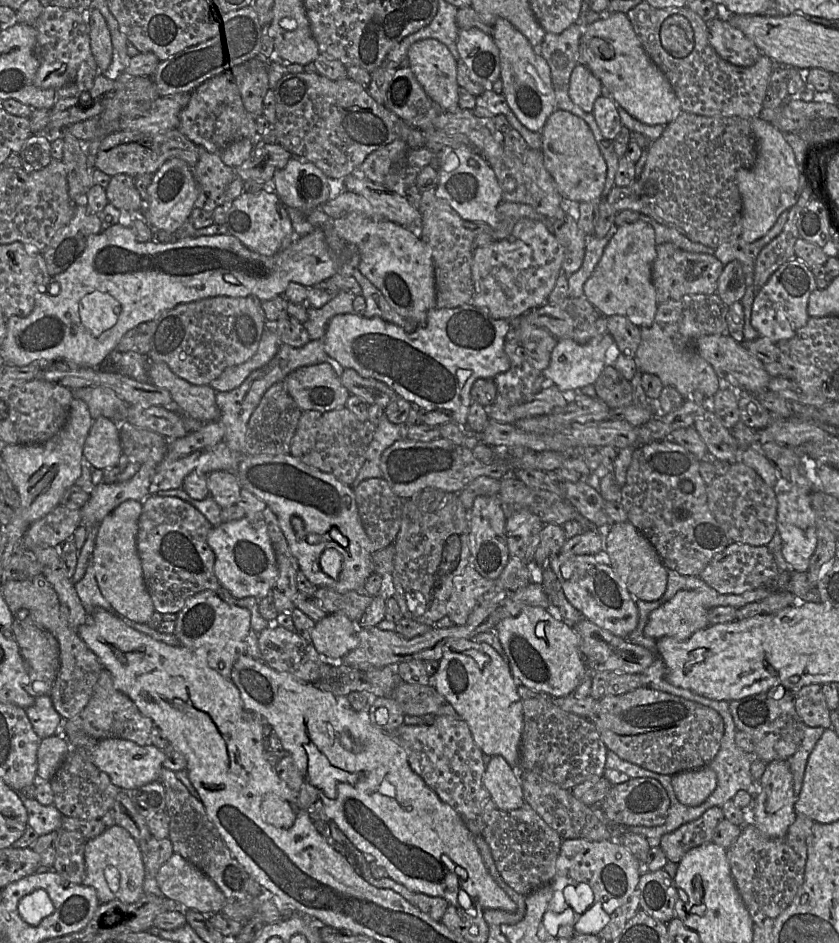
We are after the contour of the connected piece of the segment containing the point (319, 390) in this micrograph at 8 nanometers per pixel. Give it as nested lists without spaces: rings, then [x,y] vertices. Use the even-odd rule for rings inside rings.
[[[328,362],[303,366],[284,380],[286,390],[302,411],[330,411],[346,406],[350,396],[340,374]]]

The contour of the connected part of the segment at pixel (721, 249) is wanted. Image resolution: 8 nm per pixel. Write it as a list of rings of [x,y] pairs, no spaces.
[[[790,209],[784,211],[767,234],[757,241],[747,243],[741,237],[739,237],[714,249],[713,255],[724,265],[731,261],[739,261],[742,264],[745,276],[746,291],[740,303],[742,304],[744,311],[743,333],[745,340],[751,341],[759,337],[757,330],[751,324],[751,304],[753,303],[755,296],[753,283],[756,259],[762,249],[782,232],[788,219],[789,211]]]

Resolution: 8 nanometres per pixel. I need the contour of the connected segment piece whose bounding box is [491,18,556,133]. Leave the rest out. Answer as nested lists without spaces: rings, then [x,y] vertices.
[[[498,18],[492,25],[491,35],[500,54],[502,93],[520,123],[528,130],[540,133],[549,116],[556,110],[550,68],[528,39],[507,19]]]

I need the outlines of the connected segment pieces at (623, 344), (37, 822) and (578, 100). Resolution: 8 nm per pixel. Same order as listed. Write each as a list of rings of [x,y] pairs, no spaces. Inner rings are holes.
[[[622,315],[605,317],[607,331],[612,335],[619,353],[635,357],[641,342],[641,327]]]
[[[20,792],[17,794],[27,810],[28,825],[39,836],[61,830],[64,816],[54,805],[45,806],[36,799],[25,797]]]
[[[578,64],[572,71],[569,96],[572,102],[587,113],[592,113],[595,100],[602,95],[601,81],[584,65]]]

